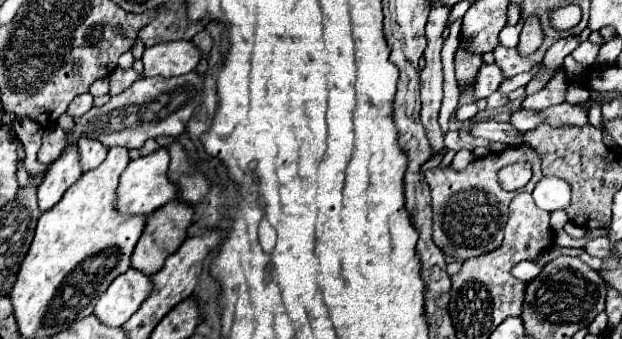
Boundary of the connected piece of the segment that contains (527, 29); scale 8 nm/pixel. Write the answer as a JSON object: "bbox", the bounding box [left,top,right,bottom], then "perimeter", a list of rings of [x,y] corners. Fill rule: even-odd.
{"bbox":[517,16,543,56],"perimeter":[[[529,16],[523,24],[523,30],[521,30],[521,36],[519,36],[519,44],[517,44],[517,50],[521,56],[527,56],[525,52],[535,52],[539,48],[539,40],[543,44],[543,28],[541,28],[541,20],[537,16]],[[525,42],[531,42],[531,44],[525,44]]]}

